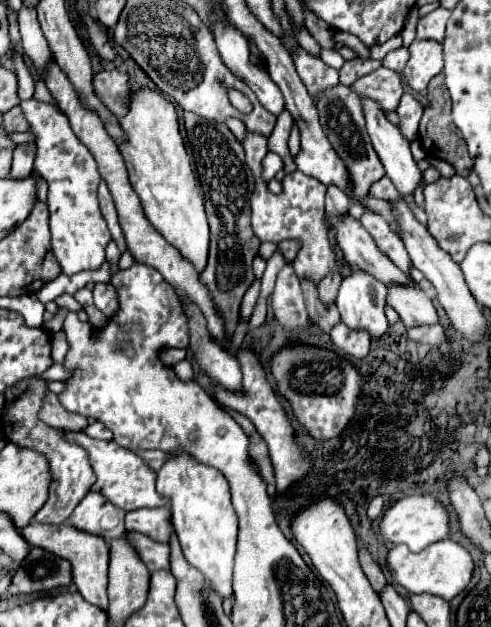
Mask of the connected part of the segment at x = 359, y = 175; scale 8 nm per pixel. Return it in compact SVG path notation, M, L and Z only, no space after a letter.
M339 83L331 89L325 89L317 97L317 109L319 109L319 119L321 119L321 127L323 127L325 135L329 137L329 141L331 141L333 149L339 153L339 157L343 157L343 161L349 169L349 175L353 177L355 197L367 195L369 187L385 175L385 169L369 141L369 135L365 133L365 119L361 113L359 95L351 87L345 87Z

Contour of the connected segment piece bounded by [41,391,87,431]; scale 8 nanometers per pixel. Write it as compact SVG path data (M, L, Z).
M53 391L47 393L47 397L45 397L45 405L41 409L41 421L45 421L51 427L65 427L71 431L83 431L87 427L87 419L77 413L67 411L61 405L59 395Z

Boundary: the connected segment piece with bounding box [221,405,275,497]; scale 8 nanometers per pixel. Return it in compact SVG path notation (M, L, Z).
M221 405L221 407L241 425L241 429L245 431L245 435L249 437L249 455L261 467L261 477L267 483L269 495L275 497L275 477L273 477L273 467L271 467L271 461L269 461L269 453L267 453L265 439L259 435L259 431L255 429L255 425L247 417L241 417L241 413L237 413L237 411L233 411L233 409L225 407L225 405Z

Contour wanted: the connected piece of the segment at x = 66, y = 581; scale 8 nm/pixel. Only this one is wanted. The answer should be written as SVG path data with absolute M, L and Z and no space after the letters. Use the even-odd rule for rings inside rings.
M33 547L19 565L19 569L13 573L7 593L9 595L35 593L61 585L71 585L69 561L61 557L53 557L53 553L45 549Z

